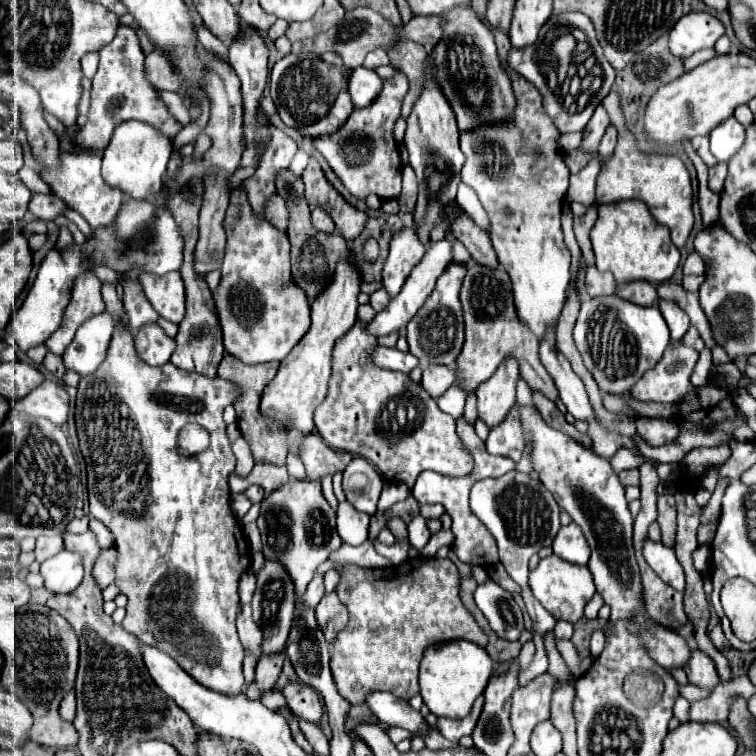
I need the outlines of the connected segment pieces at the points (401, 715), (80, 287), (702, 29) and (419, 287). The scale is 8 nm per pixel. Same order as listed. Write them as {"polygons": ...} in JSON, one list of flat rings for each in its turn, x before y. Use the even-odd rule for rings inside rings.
{"polygons":[[[373,692,367,696,367,706,371,712,385,722,387,726,399,726,409,730,413,736,425,736,429,724,421,716,421,712,413,710,409,702,389,694,389,692]],[[93,272,77,276,73,290,71,290,71,300,63,312,63,322,61,326,49,336,45,342,49,352,61,356,63,350,69,346,73,340,77,328,91,316,101,314,105,310,105,302,101,298,101,282]],[[689,12,673,26,669,48,685,60,701,48,711,48,723,34,725,26,719,18,707,12]],[[441,240,441,242,435,242,429,246,427,254,423,256,423,260,413,268,413,272,409,274,409,278,405,280,403,284,403,290,389,302,389,306,379,312,373,320,371,320,371,334,375,336,383,336,383,334,389,334,393,330,399,330,399,328,405,328,405,324,417,314,417,308,421,308,421,304,425,302,425,298,429,296,429,292,433,290,433,284,437,280,437,276,441,276,441,270,447,268,447,264,453,260,453,252,451,252,451,244,447,240]]]}

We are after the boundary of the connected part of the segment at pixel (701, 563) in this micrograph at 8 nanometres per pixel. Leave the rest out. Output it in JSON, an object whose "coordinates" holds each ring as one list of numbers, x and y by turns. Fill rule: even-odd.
{"coordinates":[[703,544,699,546,695,552,693,552,693,564,699,572,703,572,709,564,709,558,711,558,711,546,709,544]]}

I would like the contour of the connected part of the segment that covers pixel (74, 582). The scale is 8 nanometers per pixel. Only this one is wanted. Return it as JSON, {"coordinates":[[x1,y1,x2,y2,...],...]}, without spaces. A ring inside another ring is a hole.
{"coordinates":[[59,552,57,556,45,560,41,564,41,576,45,580,45,588,53,594,69,594,83,580,83,564,81,558,73,552]]}

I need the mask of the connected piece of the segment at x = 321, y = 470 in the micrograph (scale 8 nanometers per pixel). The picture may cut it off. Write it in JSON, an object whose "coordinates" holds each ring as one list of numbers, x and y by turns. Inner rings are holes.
{"coordinates":[[311,432,301,440,299,454,305,464,307,476,313,476,313,478,335,474,337,470,343,470,353,458,349,452,339,452,329,448,317,432]]}

